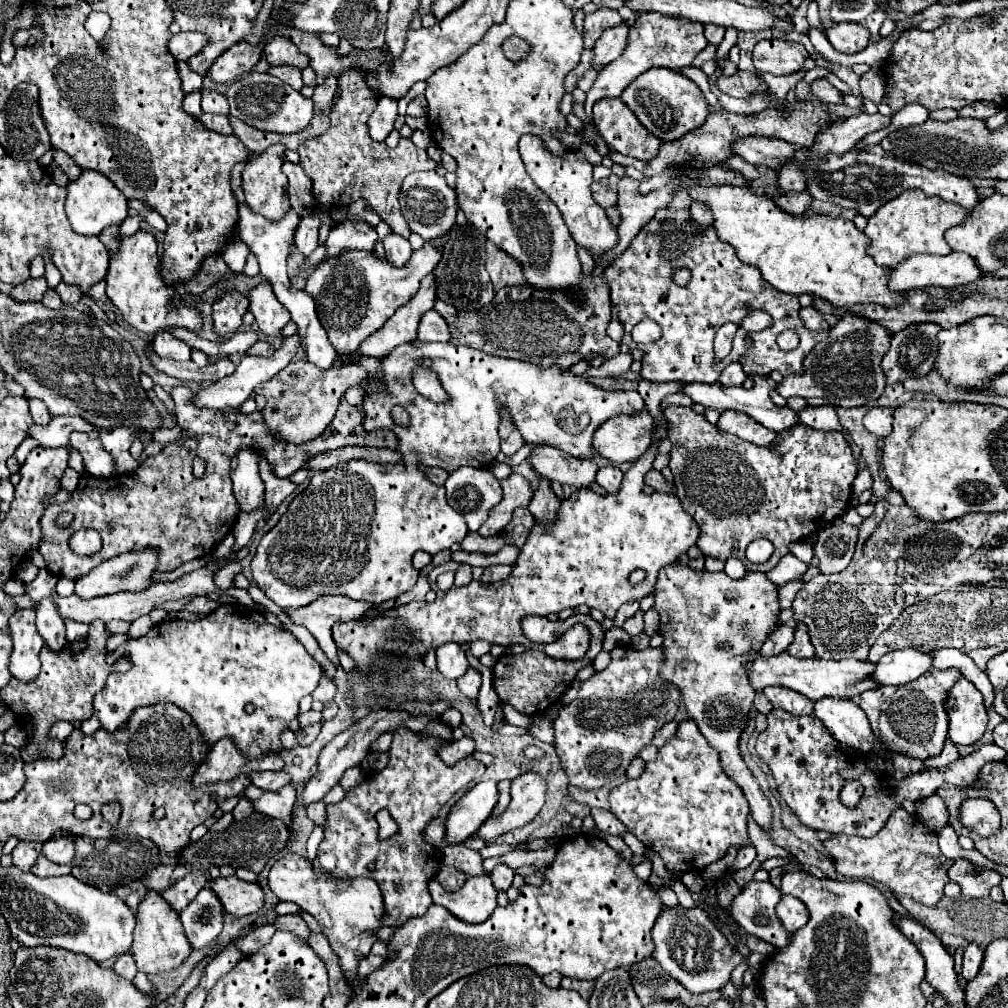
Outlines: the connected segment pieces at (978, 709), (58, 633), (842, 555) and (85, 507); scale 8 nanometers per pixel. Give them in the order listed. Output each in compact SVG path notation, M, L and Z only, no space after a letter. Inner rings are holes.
M961 679L955 689L951 689L945 703L949 715L949 739L955 745L977 743L987 727L987 711L983 705L983 695L973 683Z
M45 597L37 603L37 631L53 651L59 651L67 643L65 625L55 609L53 597Z
M835 521L819 531L813 553L817 557L817 569L821 575L843 571L855 551L857 527L843 521Z
M363 383L347 389L339 403L337 415L325 429L325 433L301 447L275 443L263 427L265 423L261 421L259 411L243 415L199 409L193 403L195 393L189 387L175 387L171 397L175 401L175 415L183 429L183 435L197 437L199 447L195 451L189 451L185 447L167 445L167 449L163 449L159 455L147 457L135 475L113 475L111 479L95 479L93 475L81 477L77 489L65 503L47 505L41 521L43 541L39 543L39 553L43 551L47 569L57 577L77 581L99 563L127 551L139 551L143 547L159 549L159 571L173 571L191 559L207 557L221 541L221 537L225 537L233 529L235 517L239 513L229 474L229 462L241 445L247 445L251 449L255 449L255 445L261 445L267 461L273 465L273 473L277 477L289 477L317 453L359 443L359 433L363 431ZM197 455L207 463L207 471L201 479L195 479L191 473L193 459ZM61 511L69 511L75 515L71 527L67 529L55 527L55 513ZM79 529L99 531L103 549L87 557L73 553L69 547L69 537Z

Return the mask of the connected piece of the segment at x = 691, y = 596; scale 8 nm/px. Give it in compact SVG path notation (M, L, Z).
M677 561L659 573L653 607L659 611L659 635L665 639L665 667L661 669L661 677L681 689L691 719L697 721L709 745L719 751L725 773L743 789L751 817L767 829L771 805L743 763L737 745L755 697L745 663L755 659L763 641L777 625L777 587L763 573L747 573L743 579L731 579L725 573L697 573Z

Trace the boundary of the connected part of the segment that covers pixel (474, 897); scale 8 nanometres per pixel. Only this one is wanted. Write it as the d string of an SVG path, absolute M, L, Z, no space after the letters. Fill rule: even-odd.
M489 873L469 877L465 885L455 893L445 891L439 881L433 879L429 881L429 893L433 903L447 907L465 923L483 923L497 907L497 889L491 885Z

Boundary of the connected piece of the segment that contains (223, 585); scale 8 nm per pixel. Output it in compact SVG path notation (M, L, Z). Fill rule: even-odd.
M235 560L233 563L221 568L214 577L215 585L221 589L226 590L232 586L234 576L242 572L242 566L239 561Z

